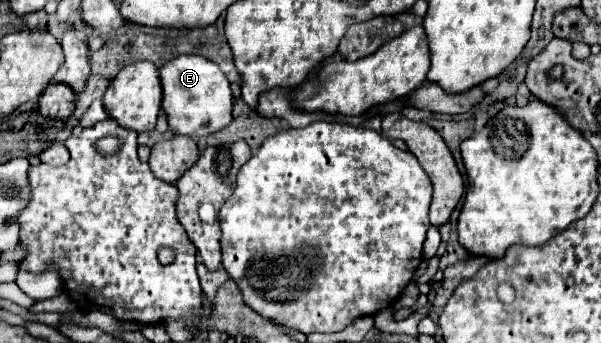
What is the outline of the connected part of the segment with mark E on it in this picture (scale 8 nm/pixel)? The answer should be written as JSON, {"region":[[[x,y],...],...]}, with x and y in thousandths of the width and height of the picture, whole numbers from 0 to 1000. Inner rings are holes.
{"region":[[[323,157],[296,163],[266,198],[266,239],[273,280],[270,315],[280,338],[280,367],[286,391],[316,402],[353,397],[386,356],[389,286],[383,239],[363,198],[363,187]]]}

